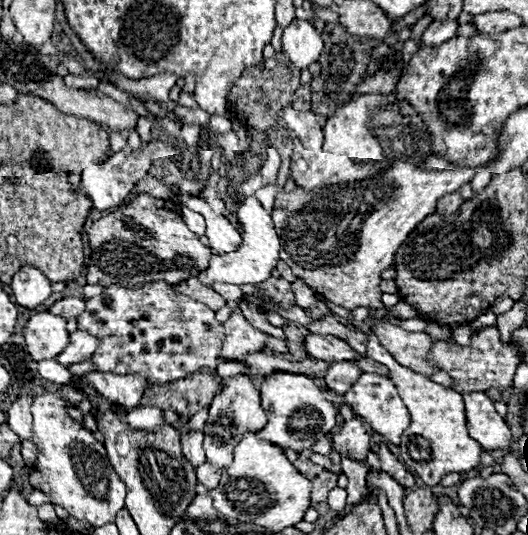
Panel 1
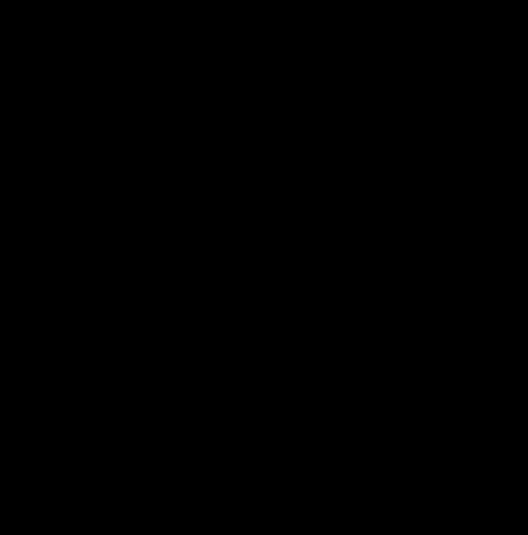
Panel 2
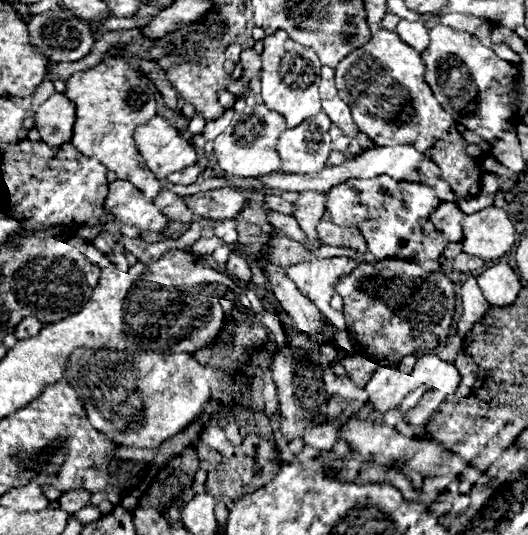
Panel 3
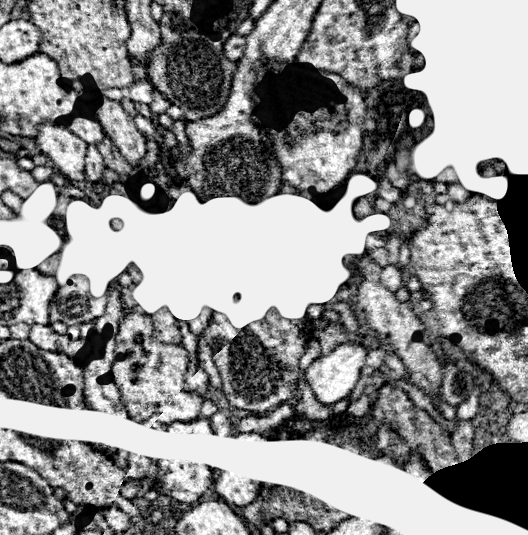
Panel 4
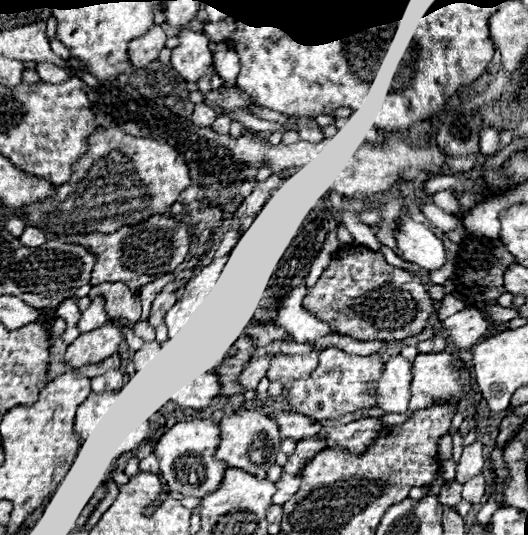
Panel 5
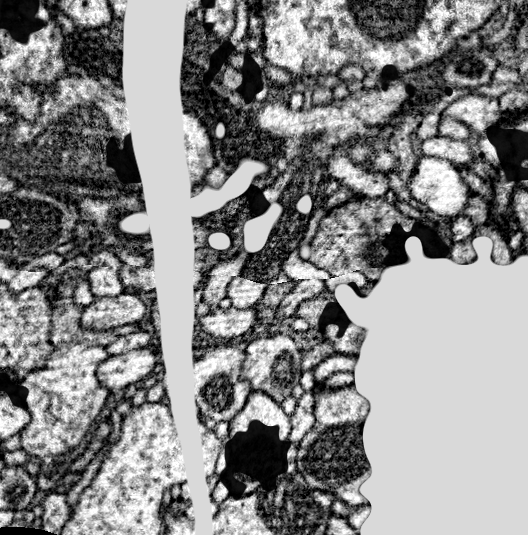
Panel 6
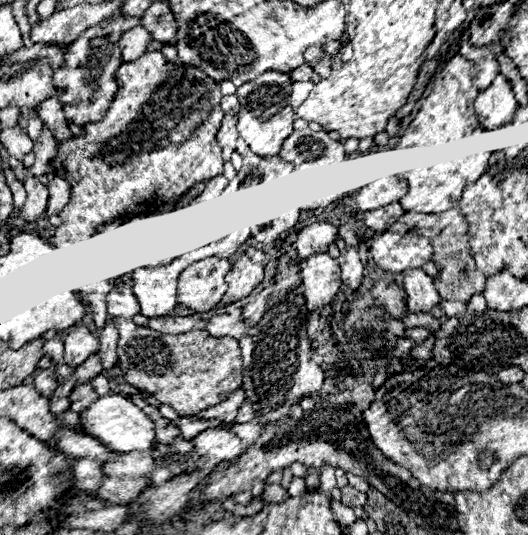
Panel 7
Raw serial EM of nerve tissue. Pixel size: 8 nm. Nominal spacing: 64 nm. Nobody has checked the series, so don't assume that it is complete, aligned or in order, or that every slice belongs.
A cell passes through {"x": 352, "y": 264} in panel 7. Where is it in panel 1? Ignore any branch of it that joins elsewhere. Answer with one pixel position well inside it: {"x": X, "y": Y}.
{"x": 286, "y": 274}

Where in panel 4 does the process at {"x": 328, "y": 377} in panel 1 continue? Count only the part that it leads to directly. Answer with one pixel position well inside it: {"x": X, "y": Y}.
{"x": 95, "y": 166}

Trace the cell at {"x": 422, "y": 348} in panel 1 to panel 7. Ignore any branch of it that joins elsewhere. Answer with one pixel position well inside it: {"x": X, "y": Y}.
{"x": 391, "y": 251}

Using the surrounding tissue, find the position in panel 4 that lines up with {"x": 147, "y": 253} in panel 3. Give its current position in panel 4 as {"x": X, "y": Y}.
{"x": 163, "y": 137}

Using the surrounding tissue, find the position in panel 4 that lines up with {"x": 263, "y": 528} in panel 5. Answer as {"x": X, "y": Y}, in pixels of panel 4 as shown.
{"x": 5, "y": 323}

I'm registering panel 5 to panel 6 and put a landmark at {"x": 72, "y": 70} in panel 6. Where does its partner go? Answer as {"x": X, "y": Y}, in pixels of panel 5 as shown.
{"x": 96, "y": 124}

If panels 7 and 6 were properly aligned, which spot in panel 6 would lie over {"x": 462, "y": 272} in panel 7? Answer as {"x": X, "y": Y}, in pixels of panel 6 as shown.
{"x": 59, "y": 292}

